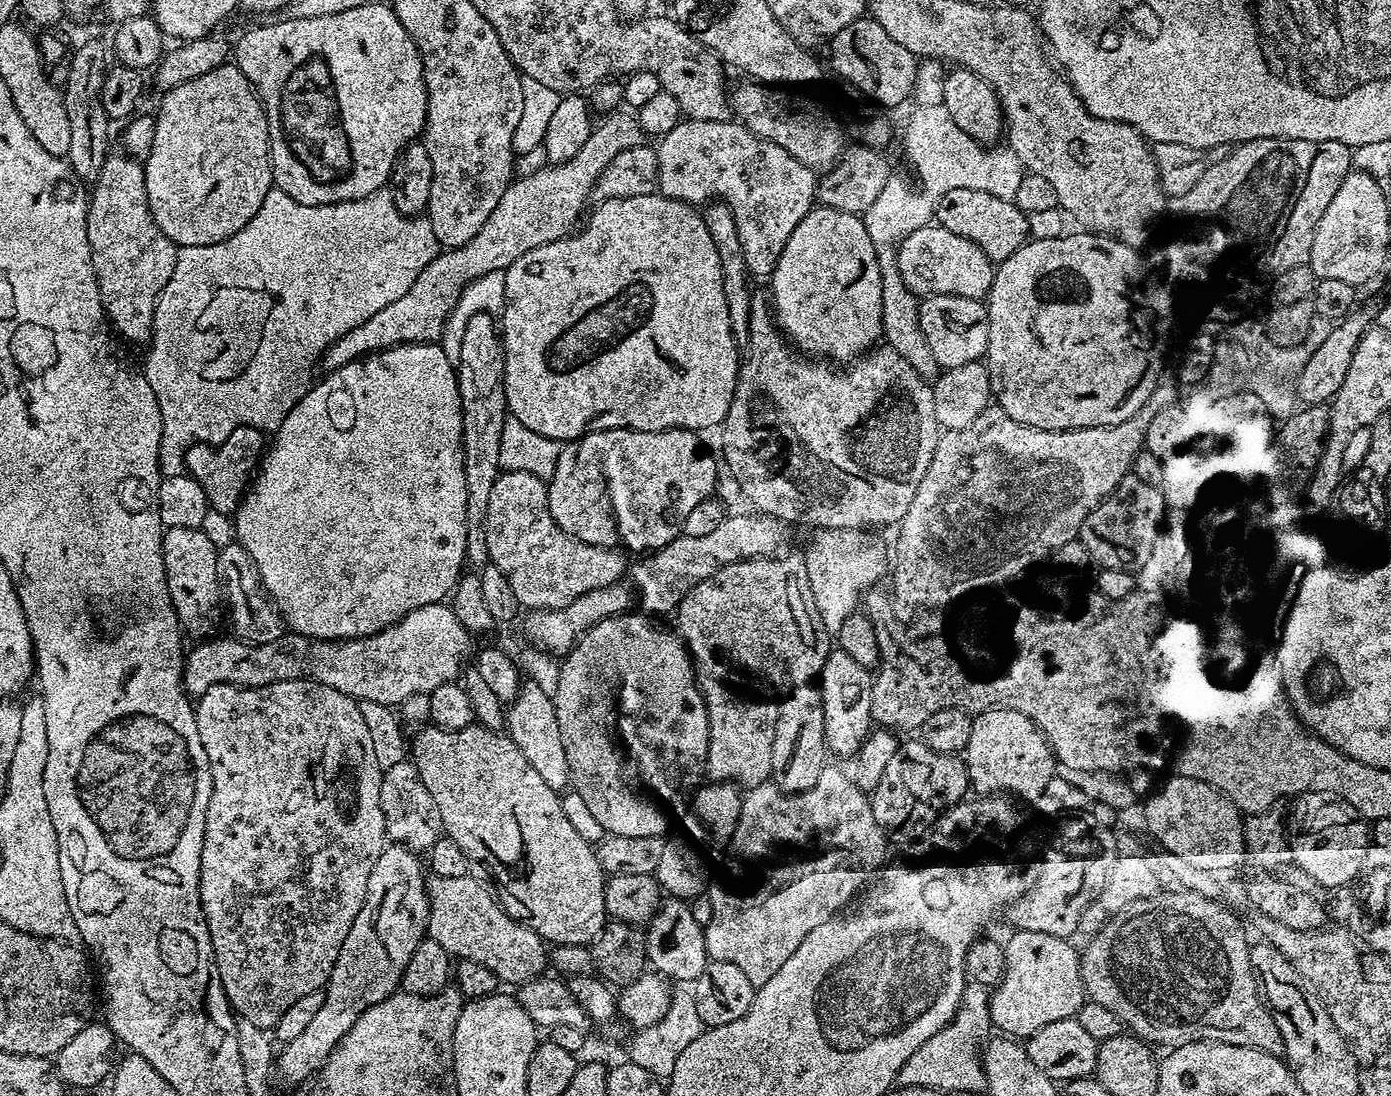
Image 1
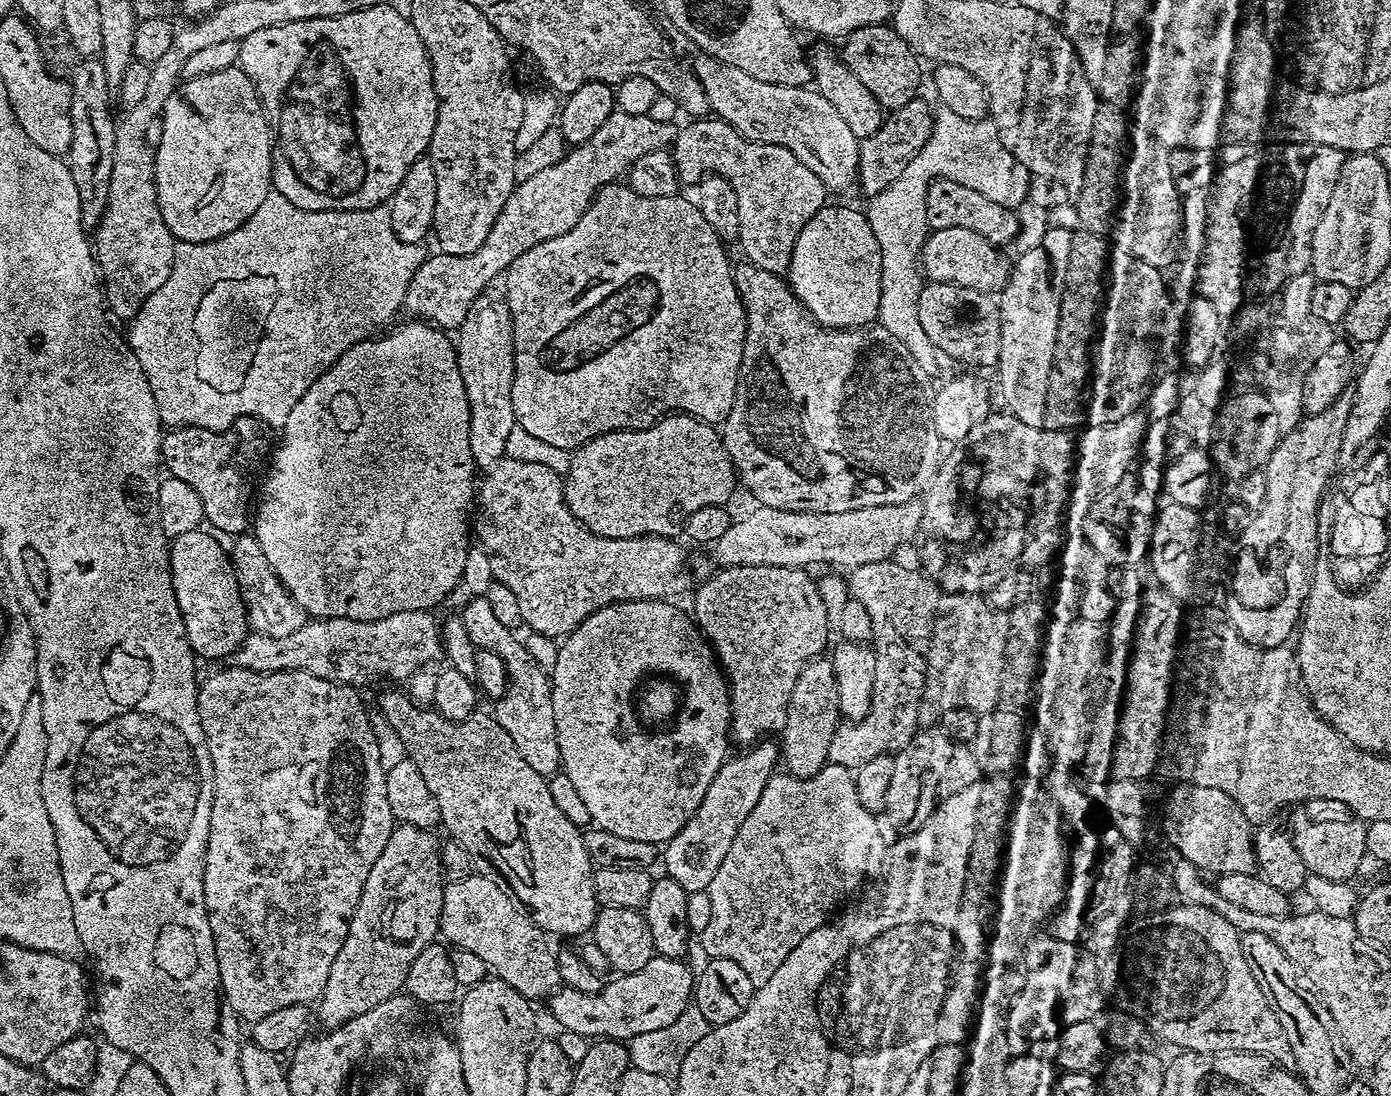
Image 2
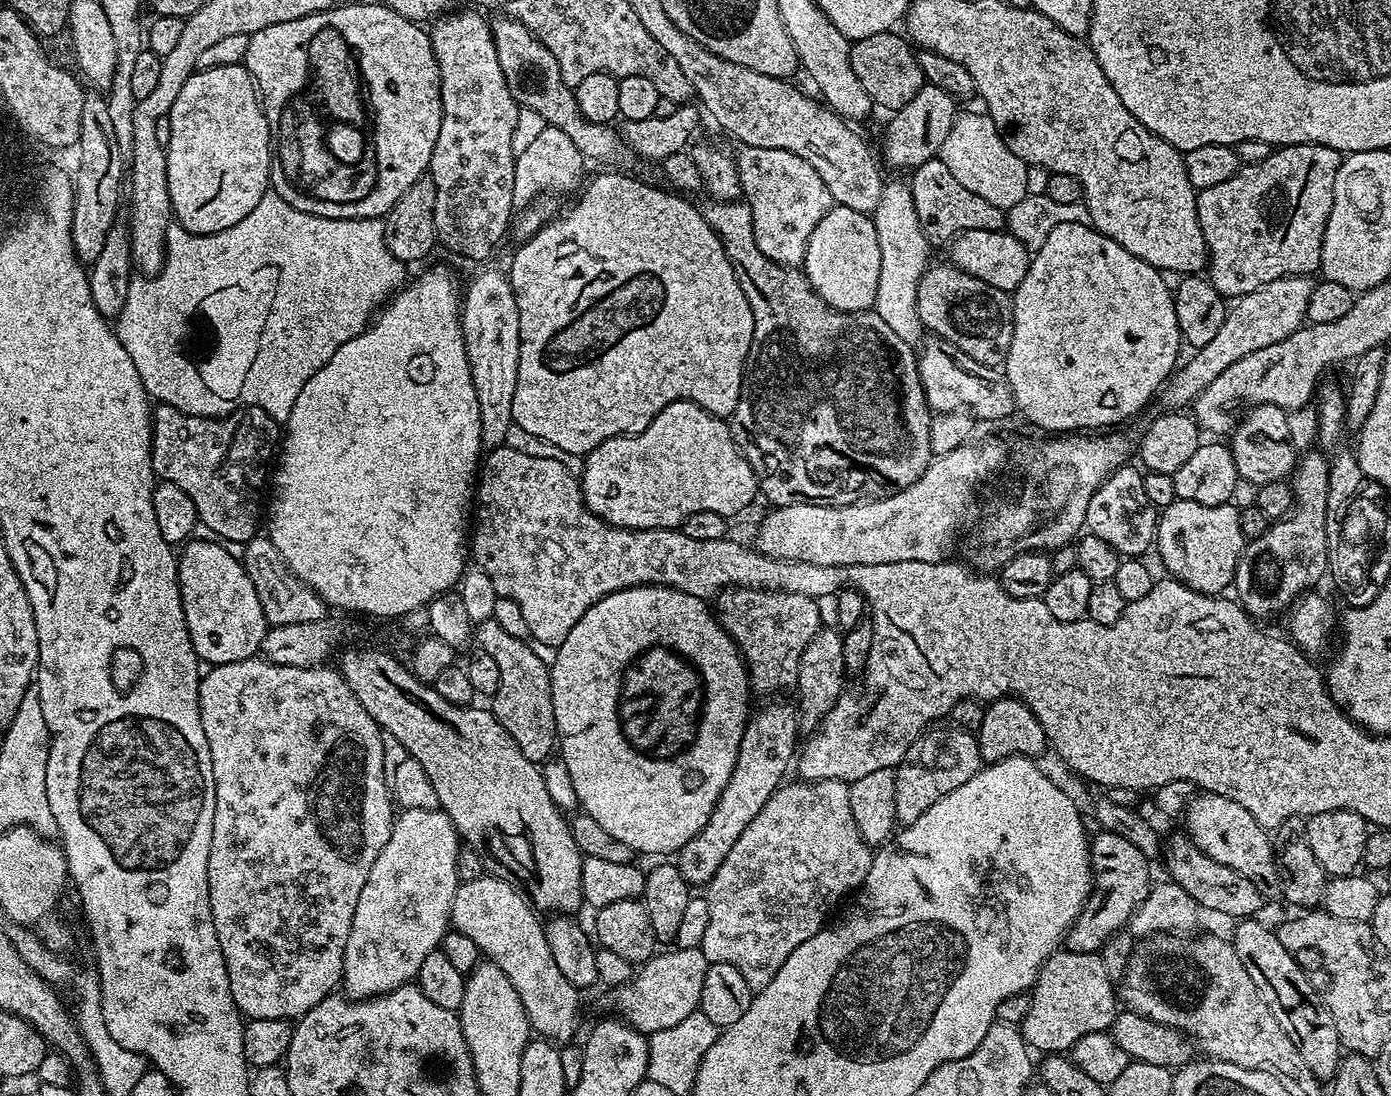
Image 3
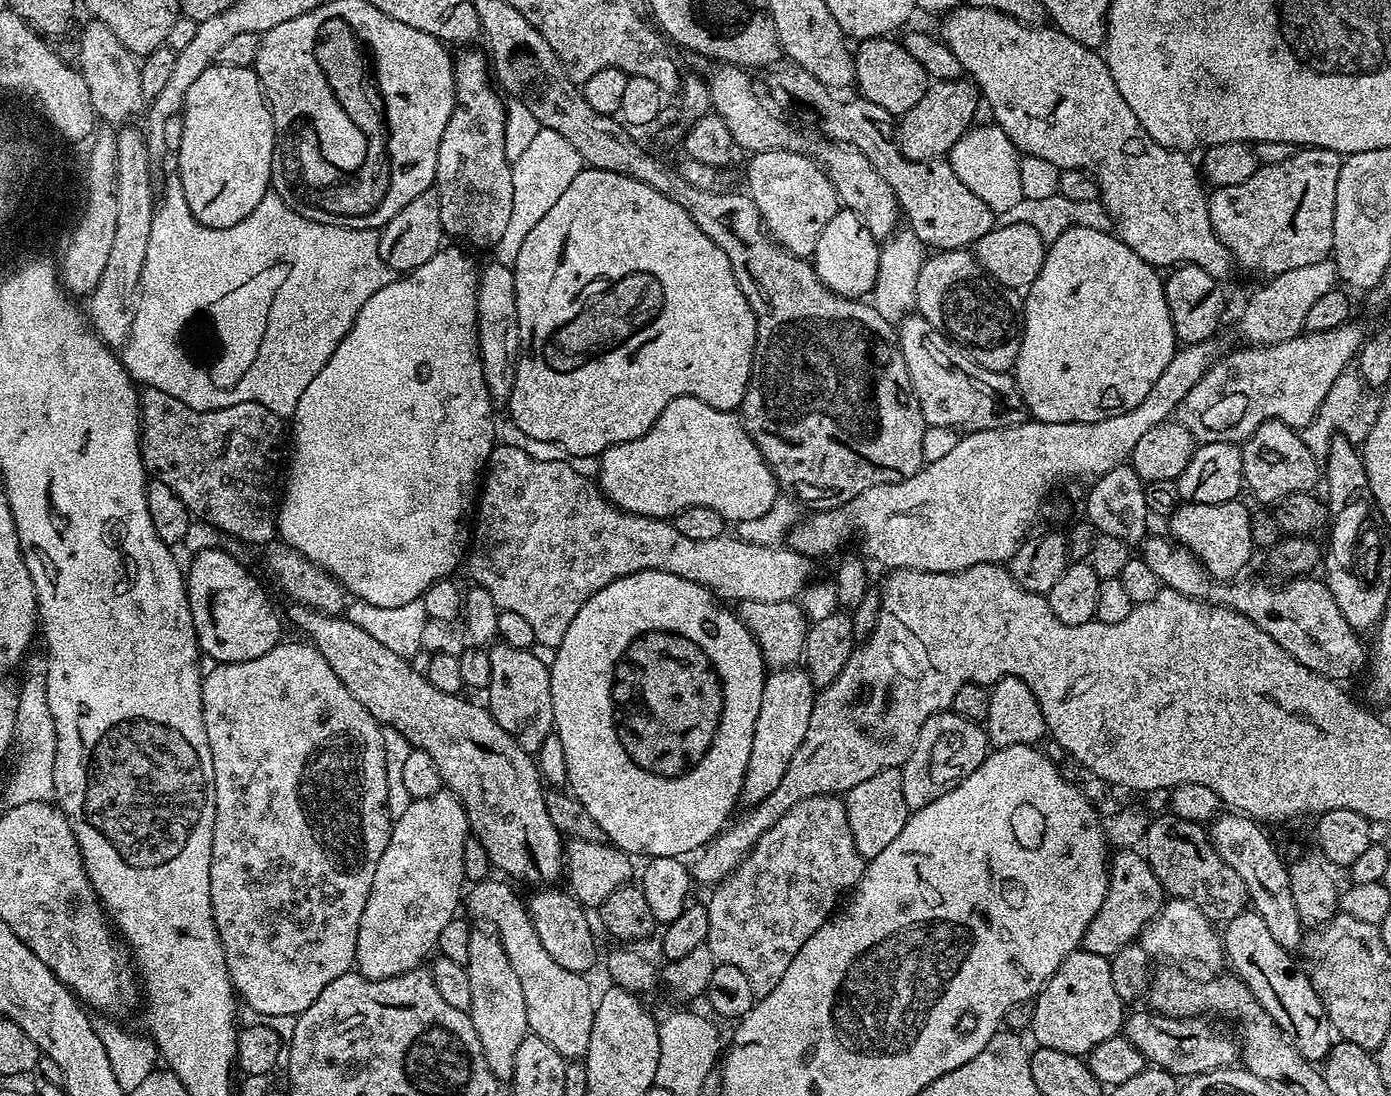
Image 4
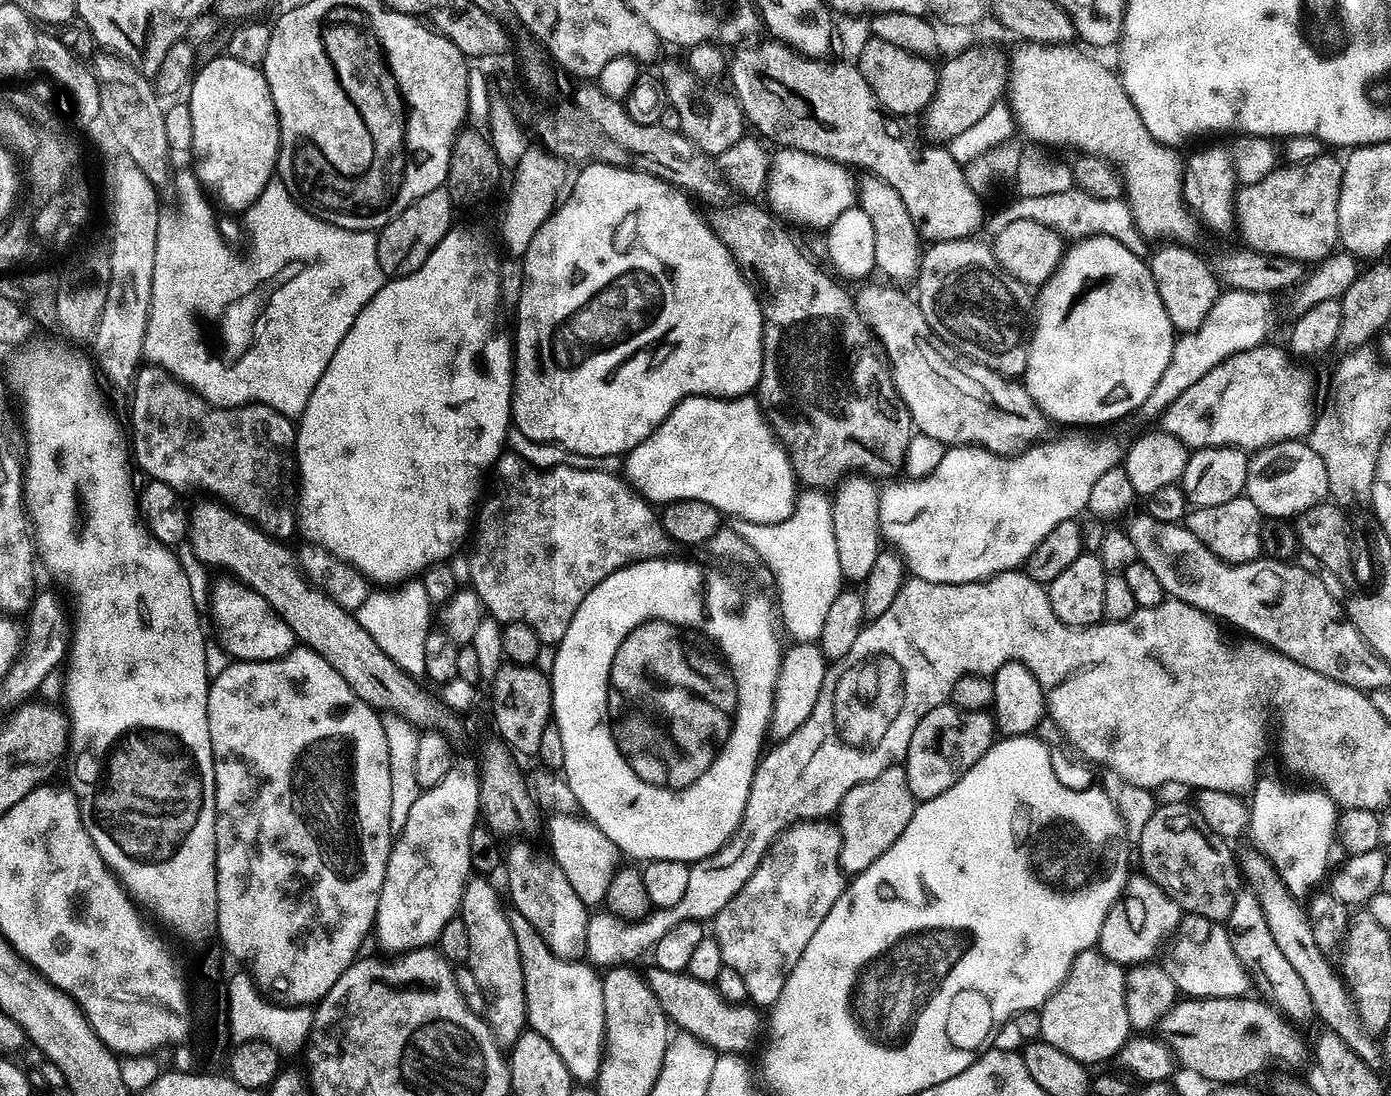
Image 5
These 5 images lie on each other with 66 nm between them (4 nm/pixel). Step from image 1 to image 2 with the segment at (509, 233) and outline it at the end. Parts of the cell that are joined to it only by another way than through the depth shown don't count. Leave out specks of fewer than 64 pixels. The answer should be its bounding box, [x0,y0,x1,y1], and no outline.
[403,109,677,330]

